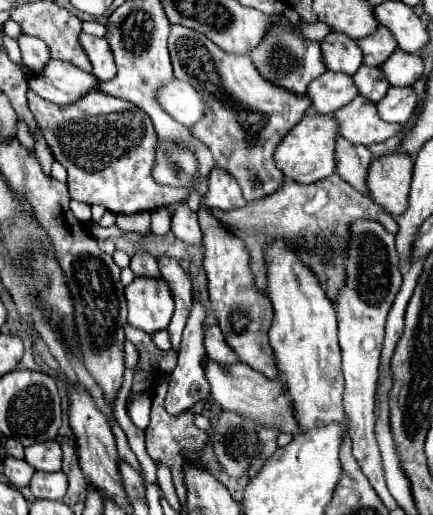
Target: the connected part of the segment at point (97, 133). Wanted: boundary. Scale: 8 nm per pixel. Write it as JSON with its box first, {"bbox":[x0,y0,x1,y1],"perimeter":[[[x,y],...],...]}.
{"bbox":[27,91,189,213],"perimeter":[[[27,91],[29,109],[49,143],[53,157],[67,169],[69,197],[103,205],[113,213],[141,213],[167,207],[169,203],[189,197],[185,187],[167,187],[155,183],[151,171],[157,153],[157,133],[149,115],[129,101],[109,97],[105,93],[89,93],[71,107],[59,107],[41,99],[35,91]]]}

